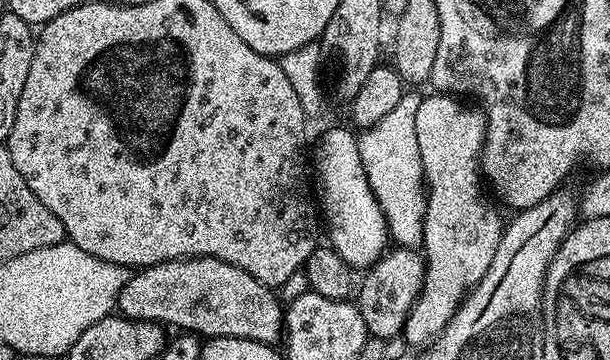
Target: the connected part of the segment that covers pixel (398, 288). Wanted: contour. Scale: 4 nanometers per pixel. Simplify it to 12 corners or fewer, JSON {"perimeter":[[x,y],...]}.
{"perimeter":[[416,249],[382,252],[355,293],[366,334],[400,338],[425,285]]}

